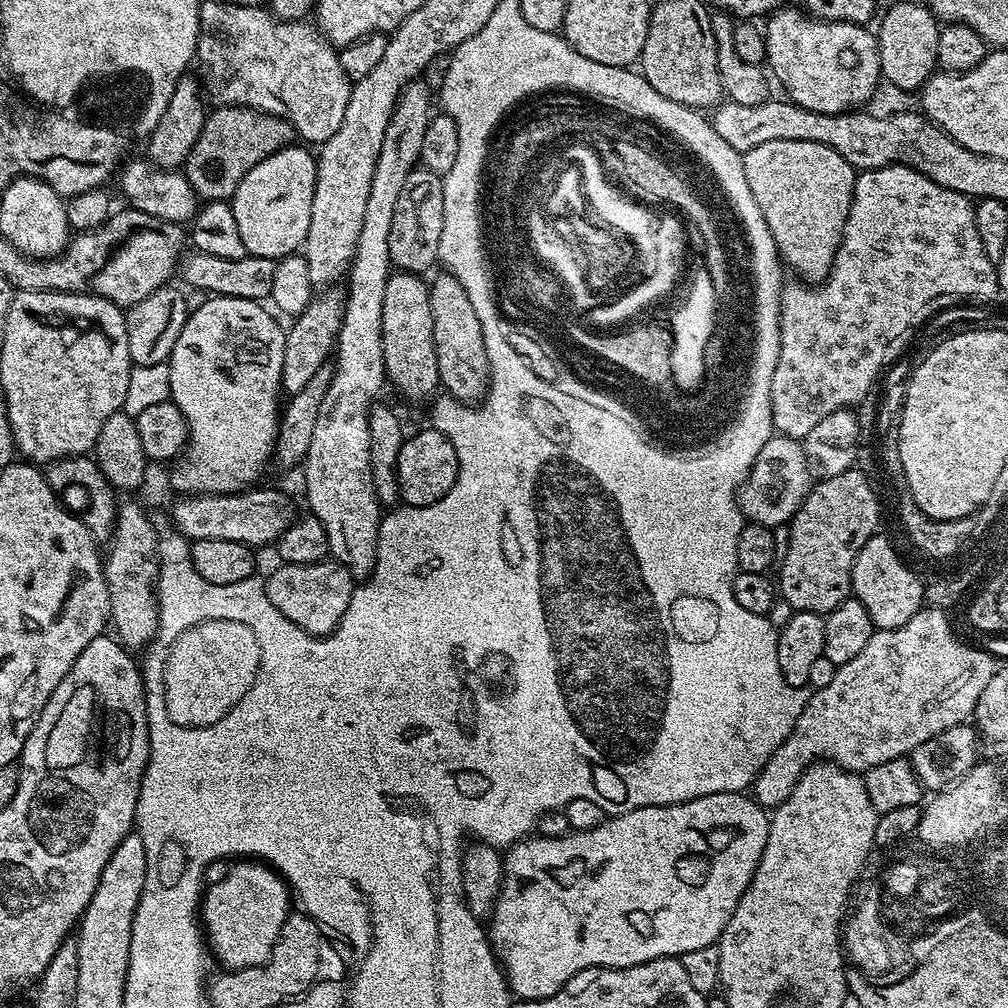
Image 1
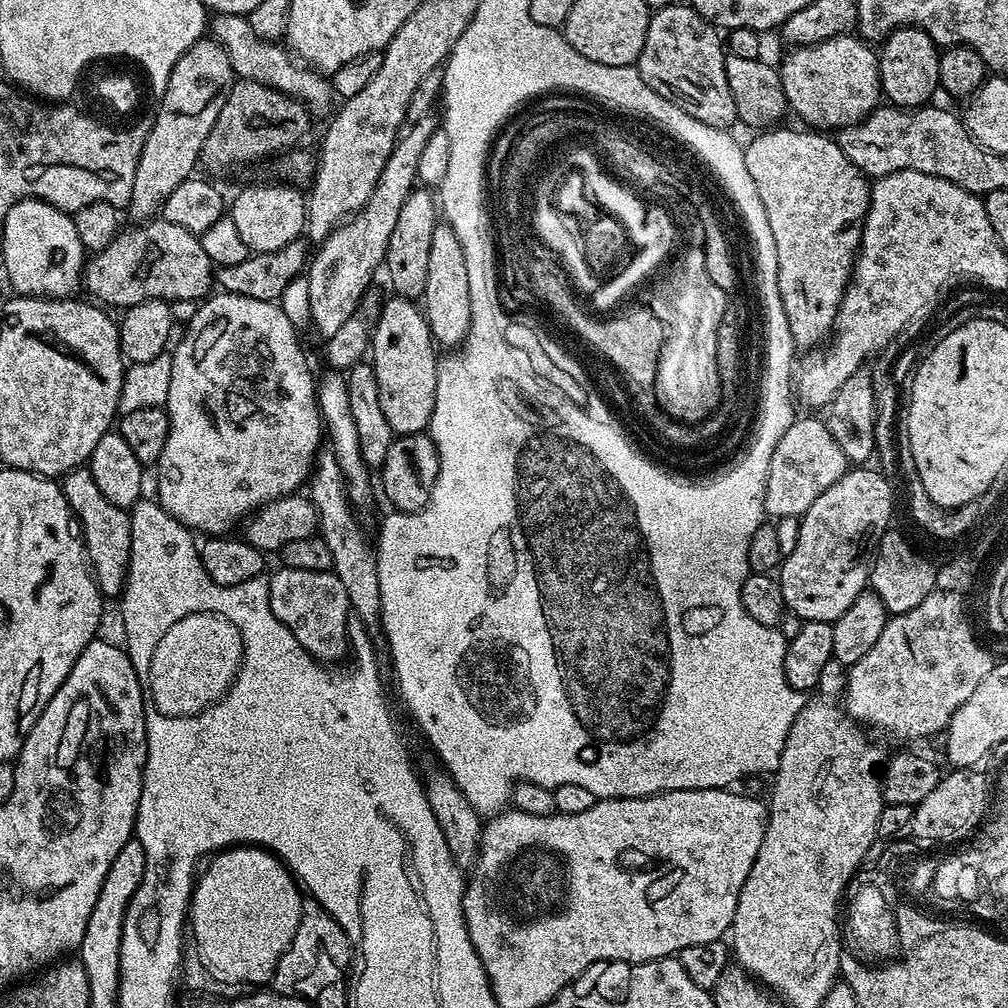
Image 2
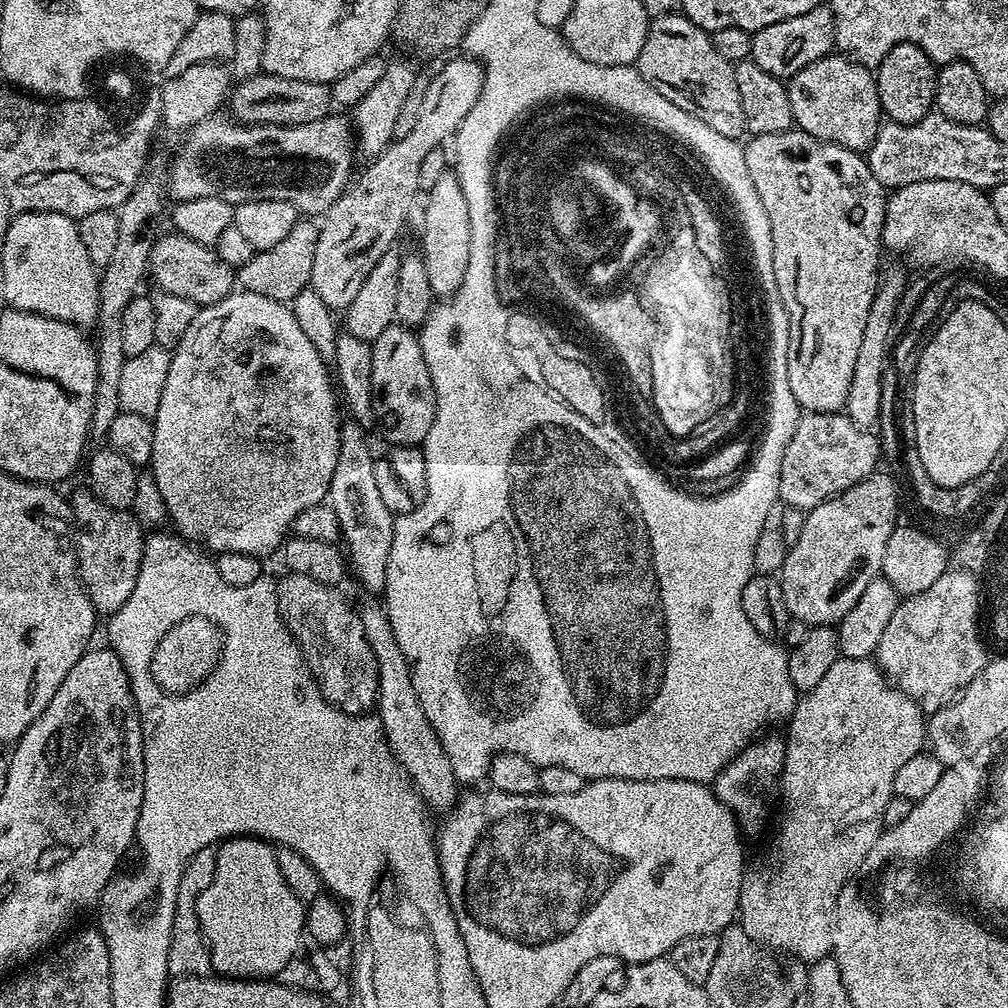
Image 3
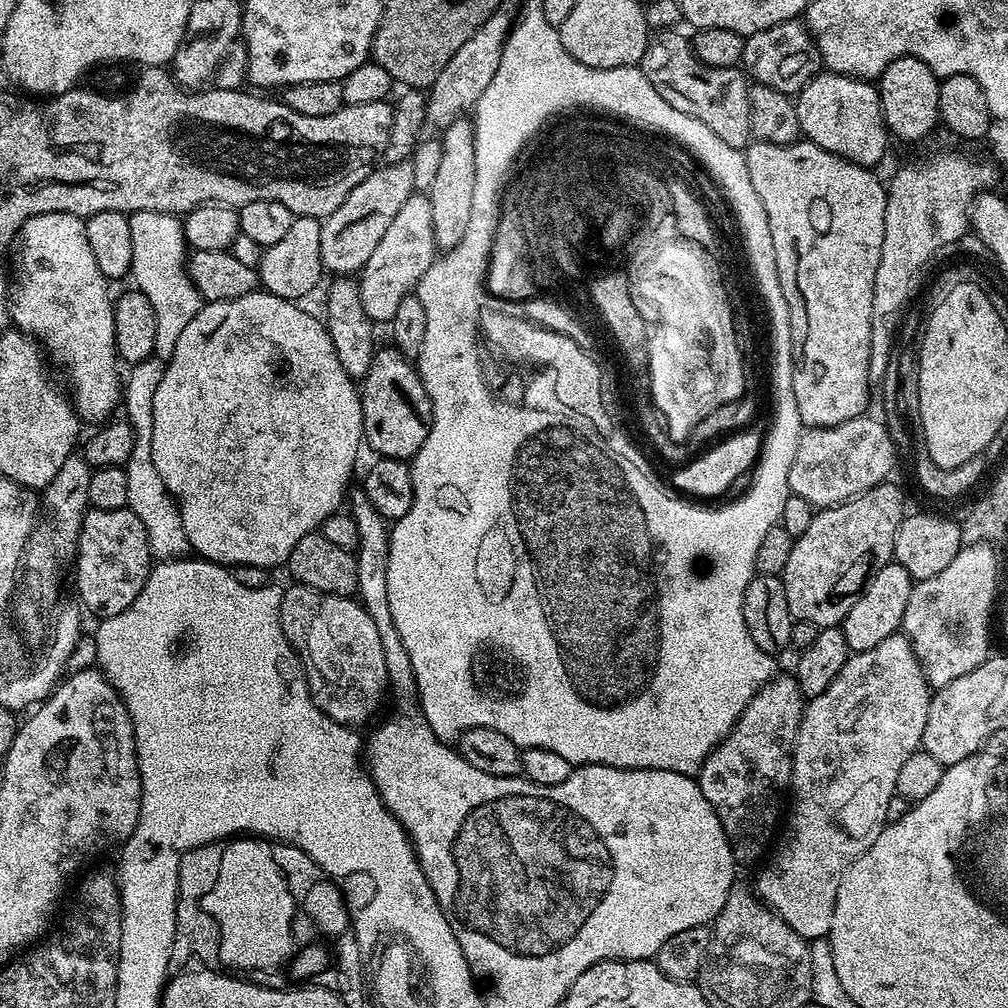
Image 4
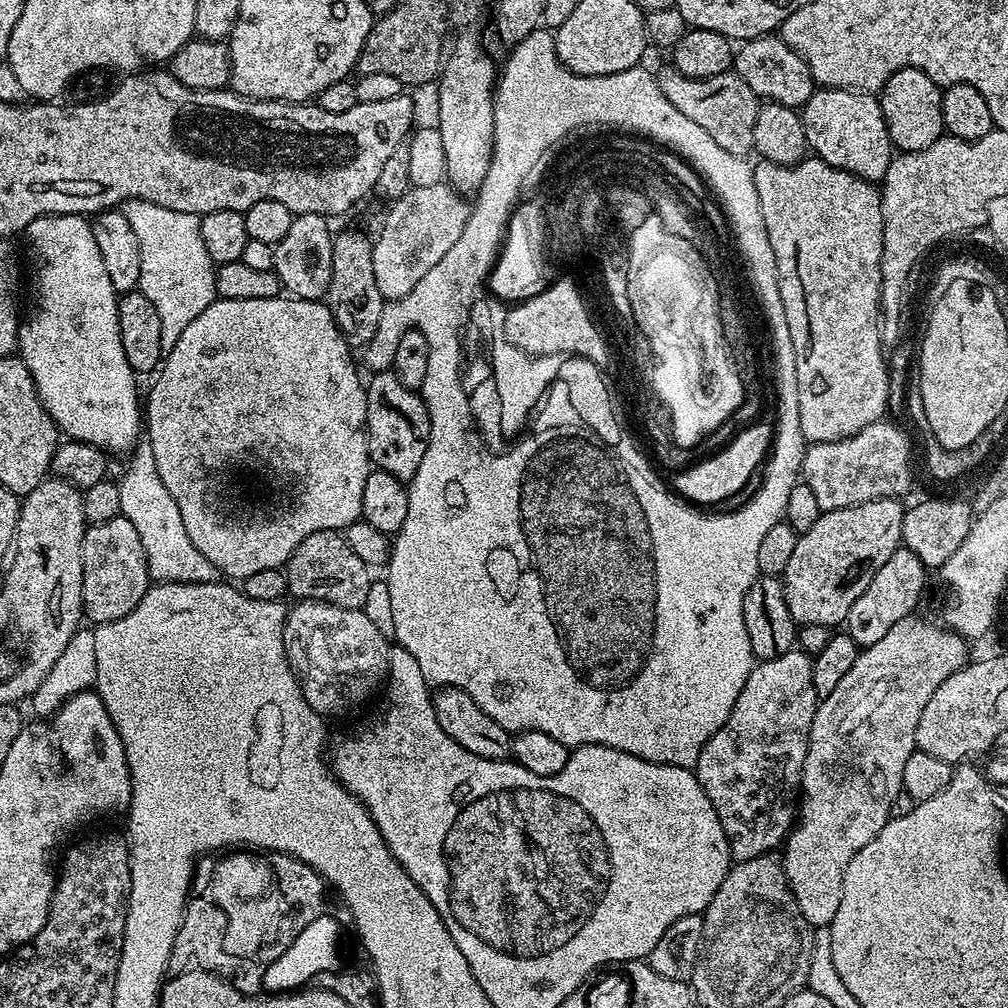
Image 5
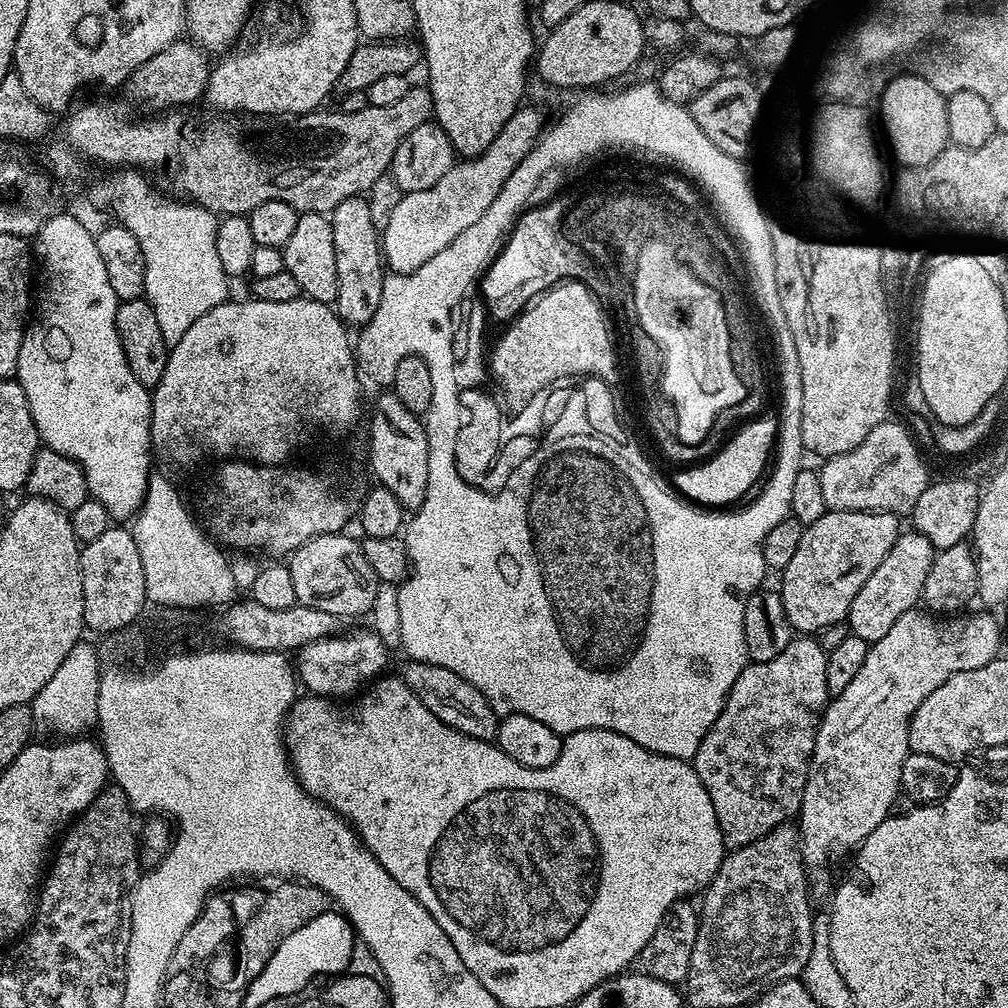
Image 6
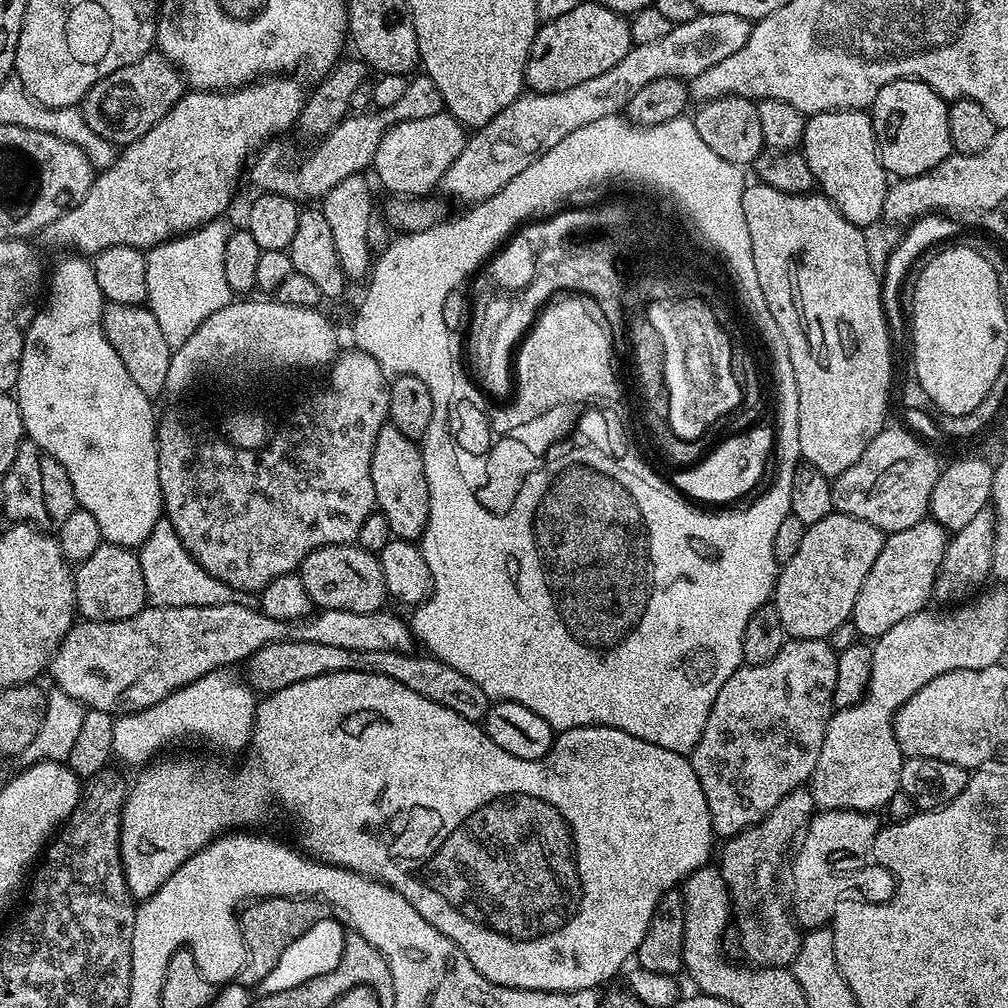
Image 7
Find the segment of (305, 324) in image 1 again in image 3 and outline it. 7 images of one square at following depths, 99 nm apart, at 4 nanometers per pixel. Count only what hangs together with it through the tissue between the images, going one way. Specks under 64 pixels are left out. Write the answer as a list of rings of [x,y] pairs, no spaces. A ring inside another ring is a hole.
[[[464,58],[468,60],[448,60],[445,59],[440,69],[435,70],[430,82],[430,86],[427,87],[427,93],[423,95],[423,103],[419,108],[418,122],[415,123],[415,127],[411,129],[410,134],[400,139],[393,139],[392,143],[375,157],[371,161],[372,164],[364,173],[357,175],[355,179],[351,181],[349,187],[344,189],[343,194],[328,207],[328,211],[323,213],[322,223],[320,224],[320,233],[318,234],[318,247],[314,250],[314,270],[312,271],[312,283],[310,287],[318,292],[319,297],[326,302],[326,306],[332,309],[333,313],[343,313],[350,306],[350,302],[354,302],[354,298],[358,298],[358,290],[362,290],[362,282],[366,282],[366,278],[370,278],[370,270],[374,270],[374,266],[378,266],[378,258],[382,258],[382,254],[393,251],[394,245],[392,244],[396,240],[396,235],[404,228],[404,219],[412,212],[412,203],[415,202],[416,196],[421,195],[420,183],[418,182],[418,173],[420,173],[422,167],[422,161],[426,159],[426,154],[430,154],[430,150],[441,147],[445,142],[443,140],[451,141],[457,130],[462,126],[462,122],[466,118],[466,114],[470,114],[470,110],[474,110],[474,102],[478,102],[478,98],[482,94],[482,86],[484,85],[484,65],[475,58]]]

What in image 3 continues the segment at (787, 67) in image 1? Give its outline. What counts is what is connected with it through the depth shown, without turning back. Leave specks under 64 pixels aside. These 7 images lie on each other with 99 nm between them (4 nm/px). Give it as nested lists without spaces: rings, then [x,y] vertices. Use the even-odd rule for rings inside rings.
[[[829,54],[818,58],[818,62],[810,62],[806,70],[798,70],[798,74],[794,74],[792,79],[787,81],[787,85],[792,119],[799,131],[810,134],[822,142],[848,148],[851,152],[867,153],[882,123],[878,86],[873,69],[859,64],[856,60],[849,60],[843,54]]]

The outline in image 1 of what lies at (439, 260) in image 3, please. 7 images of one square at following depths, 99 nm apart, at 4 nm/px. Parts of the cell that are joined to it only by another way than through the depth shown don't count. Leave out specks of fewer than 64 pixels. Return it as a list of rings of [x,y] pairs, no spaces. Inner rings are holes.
[[[451,274],[433,275],[430,280],[430,310],[434,318],[434,350],[438,358],[438,374],[443,391],[460,403],[476,406],[483,401],[490,385],[488,382],[488,359],[482,338],[482,322],[462,290],[462,282]]]

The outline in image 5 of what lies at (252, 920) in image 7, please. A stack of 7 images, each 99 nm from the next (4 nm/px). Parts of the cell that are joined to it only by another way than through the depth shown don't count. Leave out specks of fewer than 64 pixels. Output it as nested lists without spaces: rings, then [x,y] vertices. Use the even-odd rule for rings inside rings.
[[[272,852],[267,855],[266,861],[271,867],[277,878],[278,890],[280,891],[281,901],[289,910],[285,909],[277,918],[274,939],[271,944],[267,944],[259,949],[256,958],[241,958],[237,961],[234,970],[232,983],[241,990],[250,990],[252,986],[256,988],[262,986],[263,976],[266,967],[274,963],[277,958],[282,956],[286,949],[298,938],[298,935],[314,920],[325,915],[326,908],[326,881],[323,876],[309,866],[293,856],[286,855],[284,852]]]

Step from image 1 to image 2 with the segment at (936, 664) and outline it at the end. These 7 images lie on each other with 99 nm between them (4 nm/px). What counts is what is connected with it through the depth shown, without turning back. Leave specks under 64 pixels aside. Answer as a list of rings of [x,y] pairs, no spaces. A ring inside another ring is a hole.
[[[934,590],[922,602],[918,602],[914,610],[889,615],[878,642],[874,642],[874,647],[862,658],[858,658],[858,662],[846,672],[842,707],[857,724],[869,729],[881,728],[896,740],[924,740],[927,736],[936,735],[939,737],[947,729],[958,706],[962,706],[962,702],[966,702],[966,698],[974,694],[978,682],[982,682],[982,678],[990,674],[994,663],[993,653],[988,653],[979,639],[969,639],[963,621],[952,616],[958,609],[957,595]]]

